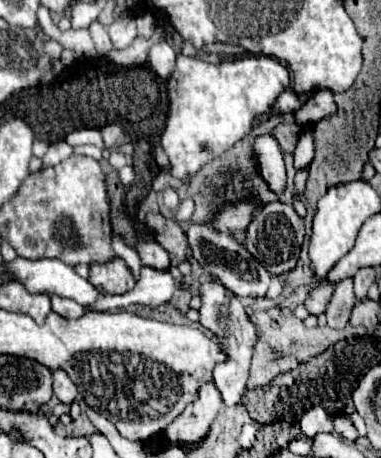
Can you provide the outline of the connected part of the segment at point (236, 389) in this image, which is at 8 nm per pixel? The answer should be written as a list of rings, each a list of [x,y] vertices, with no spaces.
[[[216,278],[200,286],[200,298],[202,298],[202,306],[198,310],[200,324],[214,334],[220,346],[224,346],[224,354],[228,354],[228,360],[216,364],[214,368],[214,384],[228,406],[240,404],[244,388],[246,388],[246,380],[250,374],[250,362],[252,362],[252,354],[260,336],[260,328],[250,320],[244,304],[232,292],[228,292],[228,288],[222,282],[216,282]]]

